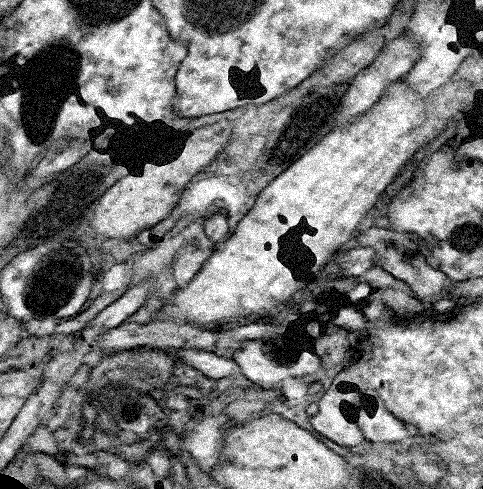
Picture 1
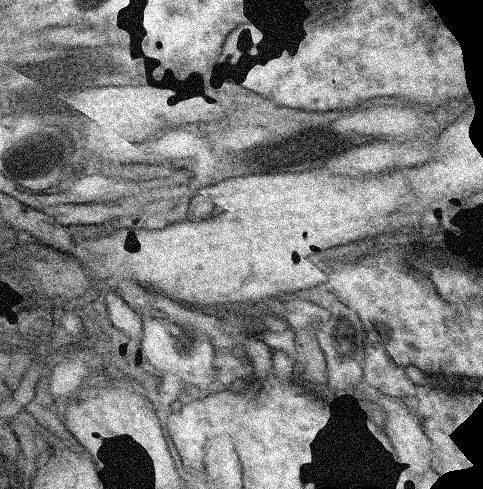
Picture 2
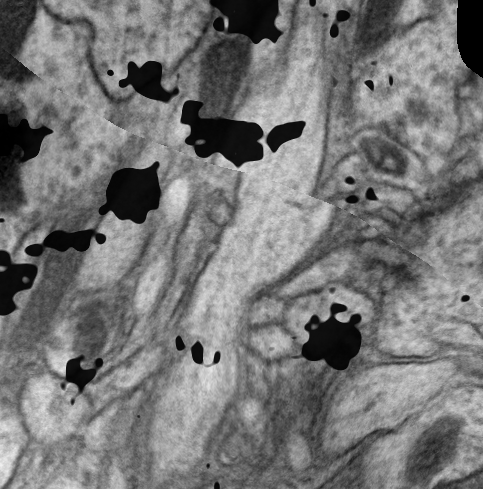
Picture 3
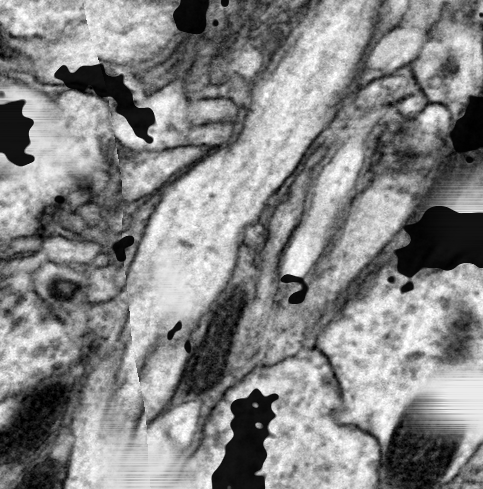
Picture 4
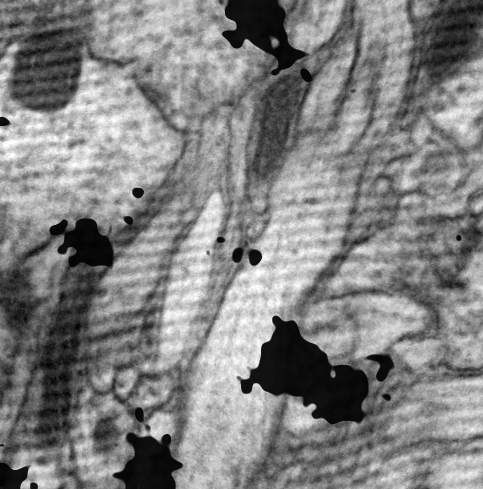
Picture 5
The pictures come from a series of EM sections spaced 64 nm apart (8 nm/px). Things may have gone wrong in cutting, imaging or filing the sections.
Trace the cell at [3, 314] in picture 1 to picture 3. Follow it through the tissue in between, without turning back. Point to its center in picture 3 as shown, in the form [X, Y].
[51, 420]

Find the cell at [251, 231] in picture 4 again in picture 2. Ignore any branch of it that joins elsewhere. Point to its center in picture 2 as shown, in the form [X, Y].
[201, 205]

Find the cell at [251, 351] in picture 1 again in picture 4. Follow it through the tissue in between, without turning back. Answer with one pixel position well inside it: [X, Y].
[160, 122]

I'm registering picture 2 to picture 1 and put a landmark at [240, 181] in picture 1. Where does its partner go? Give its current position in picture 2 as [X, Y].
[223, 156]

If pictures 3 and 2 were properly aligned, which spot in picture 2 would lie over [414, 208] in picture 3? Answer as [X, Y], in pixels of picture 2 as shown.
[319, 388]

